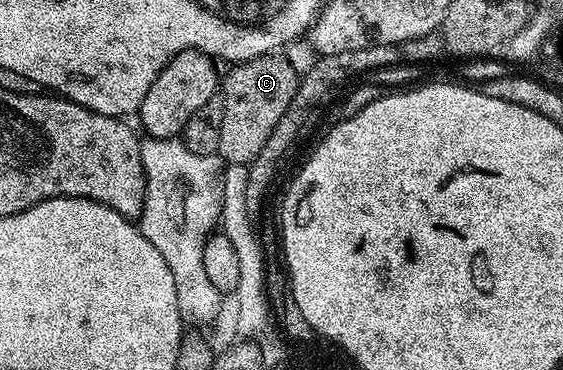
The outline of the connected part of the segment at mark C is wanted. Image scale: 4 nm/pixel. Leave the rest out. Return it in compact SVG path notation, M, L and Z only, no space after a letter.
M276 52L251 58L249 62L233 65L229 70L232 71L222 78L224 111L222 112L222 140L218 153L225 163L233 166L248 166L260 155L266 140L270 140L270 132L274 132L278 120L282 120L287 110L293 109L292 101L296 89L300 86L301 75L297 74L296 69L288 63L287 57Z

